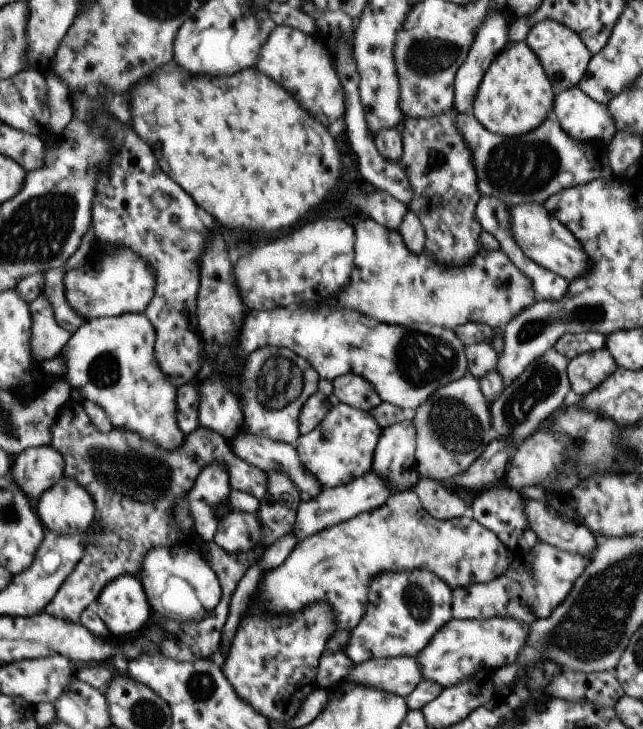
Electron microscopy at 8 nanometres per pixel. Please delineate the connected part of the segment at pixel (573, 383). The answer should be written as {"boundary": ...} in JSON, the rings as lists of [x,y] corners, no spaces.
{"boundary":[[[605,348],[579,354],[568,360],[566,376],[570,390],[585,396],[605,381],[618,367]]]}

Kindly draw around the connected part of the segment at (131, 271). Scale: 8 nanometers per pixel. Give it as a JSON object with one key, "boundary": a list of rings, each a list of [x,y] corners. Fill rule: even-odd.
{"boundary":[[[115,247],[112,253],[106,253],[101,262],[96,265],[84,265],[81,268],[64,272],[64,296],[74,314],[79,314],[83,320],[104,317],[117,317],[126,313],[144,313],[147,304],[154,296],[154,271],[145,259],[126,247]]]}

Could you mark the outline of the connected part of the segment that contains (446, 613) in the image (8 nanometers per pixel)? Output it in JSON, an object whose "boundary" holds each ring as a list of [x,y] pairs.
{"boundary":[[[426,569],[378,573],[370,579],[366,598],[368,608],[362,620],[350,631],[349,641],[344,649],[344,656],[347,656],[352,664],[370,659],[415,657],[429,643],[433,634],[452,620],[448,585]]]}

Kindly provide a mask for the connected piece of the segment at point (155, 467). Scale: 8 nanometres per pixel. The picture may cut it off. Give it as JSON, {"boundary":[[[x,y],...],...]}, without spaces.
{"boundary":[[[68,401],[53,422],[51,431],[49,445],[63,458],[63,477],[76,481],[92,497],[95,506],[93,521],[89,527],[93,527],[96,534],[86,539],[84,556],[73,568],[70,576],[65,578],[65,581],[59,586],[54,598],[41,610],[41,613],[63,621],[79,622],[81,612],[84,612],[88,606],[93,606],[99,592],[107,582],[122,575],[137,576],[143,556],[150,549],[177,544],[190,546],[191,535],[187,532],[183,538],[183,532],[178,530],[170,518],[170,512],[176,500],[191,489],[201,468],[214,461],[221,463],[226,467],[230,489],[248,493],[256,500],[264,500],[267,491],[268,477],[265,472],[234,456],[229,442],[215,432],[199,426],[193,433],[184,436],[184,444],[179,449],[169,453],[126,431],[117,432],[116,429],[112,429],[107,433],[98,432],[85,415],[82,404],[75,402],[75,405],[72,406]]]}

